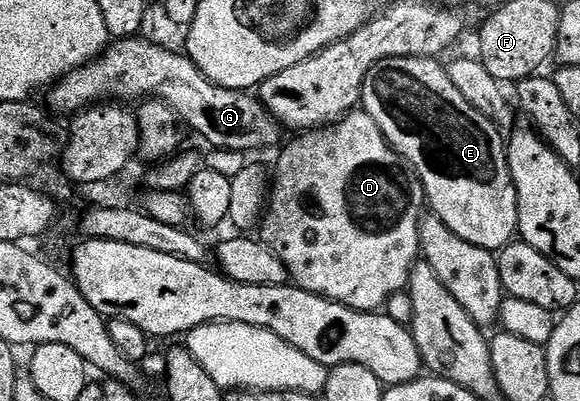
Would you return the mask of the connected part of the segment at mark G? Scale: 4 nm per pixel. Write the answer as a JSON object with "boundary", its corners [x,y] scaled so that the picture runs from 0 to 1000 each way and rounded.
{"boundary":[[[250,90],[197,102],[174,127],[172,145],[124,175],[83,234],[83,272],[117,289],[190,249],[257,249],[278,237],[322,307],[324,322],[328,314],[341,324],[362,354],[367,374],[450,374],[455,364],[474,362],[488,332],[486,317],[447,242],[419,224],[384,219],[357,200],[357,190],[350,190],[350,180],[343,180],[340,162],[317,132],[303,135],[284,115],[269,115],[255,105]]]}

